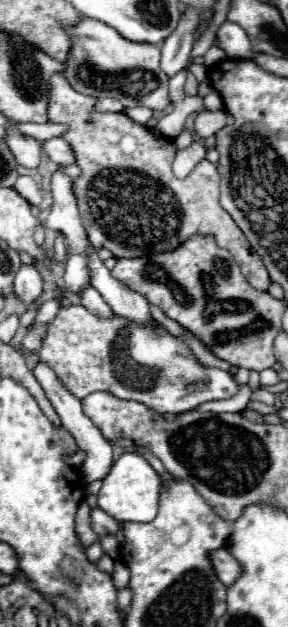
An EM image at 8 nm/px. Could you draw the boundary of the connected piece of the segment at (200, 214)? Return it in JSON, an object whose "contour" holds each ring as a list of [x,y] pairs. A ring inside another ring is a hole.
{"contour":[[[54,72],[50,78],[50,94],[48,94],[48,122],[64,124],[66,132],[62,138],[70,144],[76,166],[82,168],[82,174],[74,178],[74,196],[78,198],[78,210],[84,222],[84,228],[88,232],[90,244],[100,250],[108,248],[114,258],[142,258],[150,254],[162,254],[176,250],[186,242],[186,238],[192,238],[194,234],[202,236],[214,236],[218,246],[226,248],[234,260],[238,262],[244,278],[256,288],[256,290],[268,290],[270,276],[268,270],[258,258],[256,250],[250,246],[242,230],[238,230],[236,222],[222,210],[220,206],[220,174],[216,164],[202,160],[184,180],[176,178],[172,174],[172,162],[176,158],[178,146],[172,138],[156,136],[146,126],[134,122],[124,112],[120,114],[96,114],[92,112],[94,98],[86,94],[78,94],[64,78],[62,72]]]}

